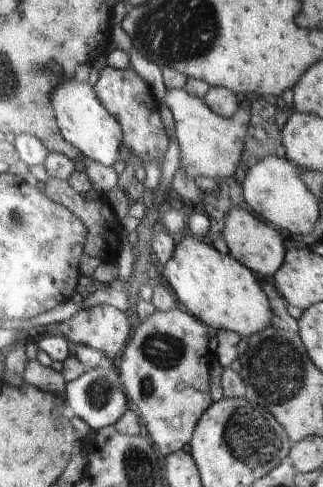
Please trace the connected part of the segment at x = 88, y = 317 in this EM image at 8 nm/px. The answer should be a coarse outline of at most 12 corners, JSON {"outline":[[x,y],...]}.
{"outline":[[87,306],[56,328],[109,362],[132,334],[114,306]]}

